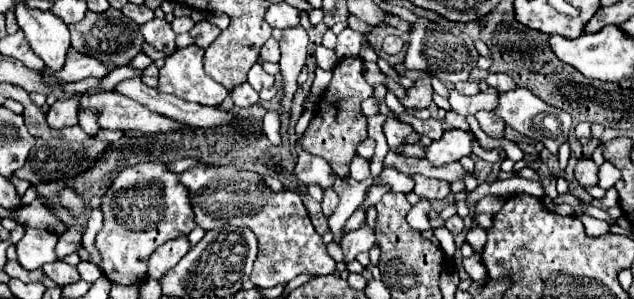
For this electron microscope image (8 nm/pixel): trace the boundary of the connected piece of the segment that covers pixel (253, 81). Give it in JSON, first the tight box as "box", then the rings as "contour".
{"box":[247,62,275,92],"contour":[[[257,62],[257,64],[253,64],[253,68],[251,68],[249,74],[247,74],[247,82],[259,92],[259,90],[263,90],[263,88],[271,88],[273,82],[275,82],[275,78],[273,78],[271,74],[267,74],[267,72],[261,68],[261,64]]]}

